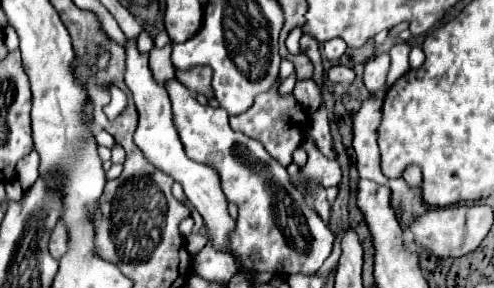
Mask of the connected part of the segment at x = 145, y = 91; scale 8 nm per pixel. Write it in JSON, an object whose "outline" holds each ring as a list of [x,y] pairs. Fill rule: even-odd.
{"outline":[[[129,40],[125,50],[127,50],[125,84],[129,86],[129,90],[133,94],[133,100],[135,100],[135,106],[139,110],[139,126],[137,126],[137,132],[135,132],[135,144],[141,148],[141,152],[145,154],[145,158],[153,166],[157,166],[165,174],[173,176],[185,188],[185,194],[187,194],[189,202],[203,216],[203,222],[207,226],[207,236],[213,238],[213,244],[217,246],[217,250],[227,252],[227,246],[225,246],[227,244],[227,234],[235,228],[235,222],[227,212],[227,200],[221,192],[217,172],[211,166],[199,164],[199,162],[191,160],[185,154],[185,146],[181,146],[177,126],[173,126],[173,110],[169,106],[169,96],[167,96],[165,88],[157,86],[157,82],[153,80],[149,64],[147,64],[147,56],[137,52],[135,40]]]}

